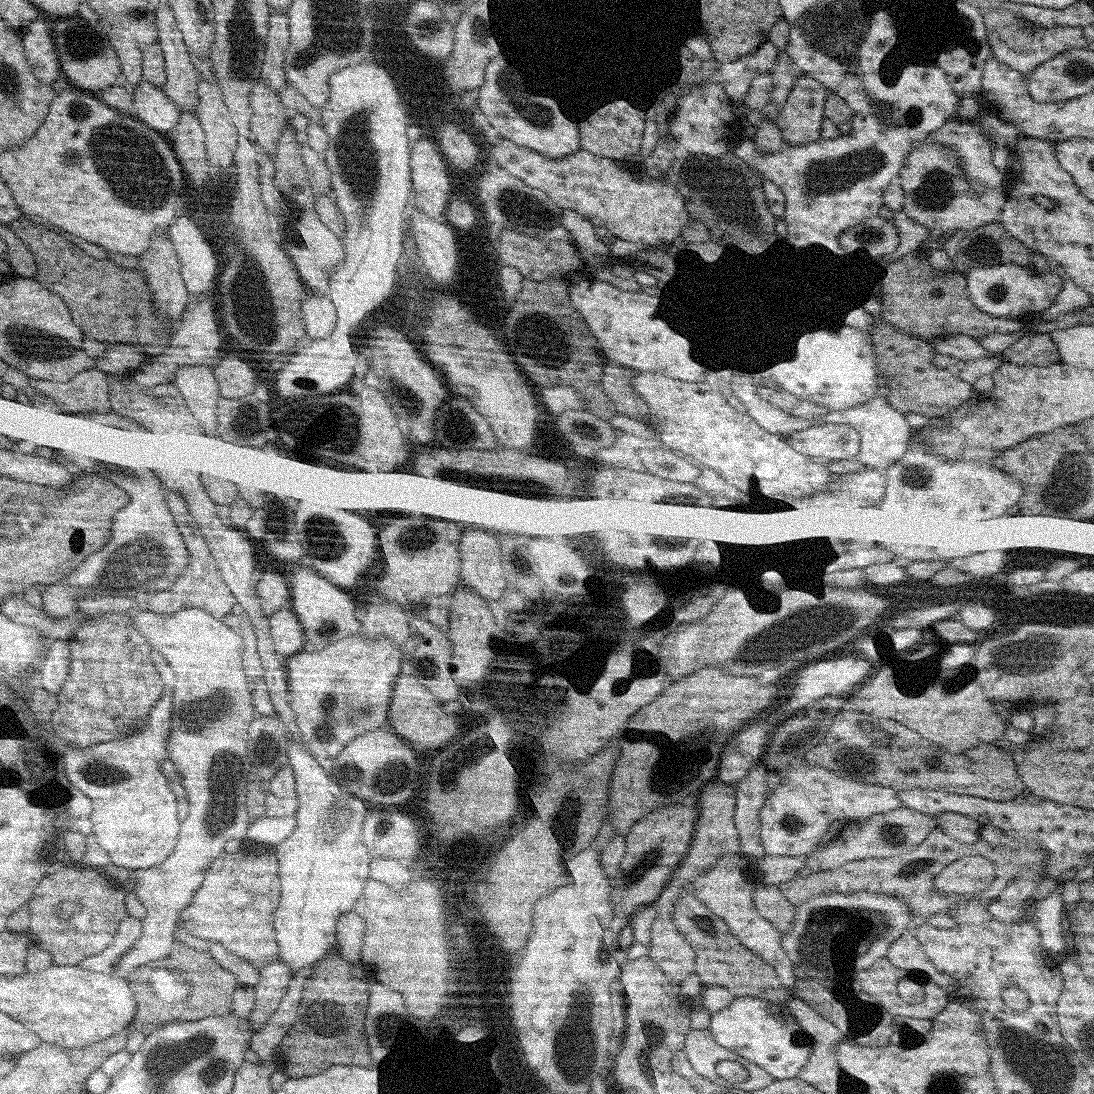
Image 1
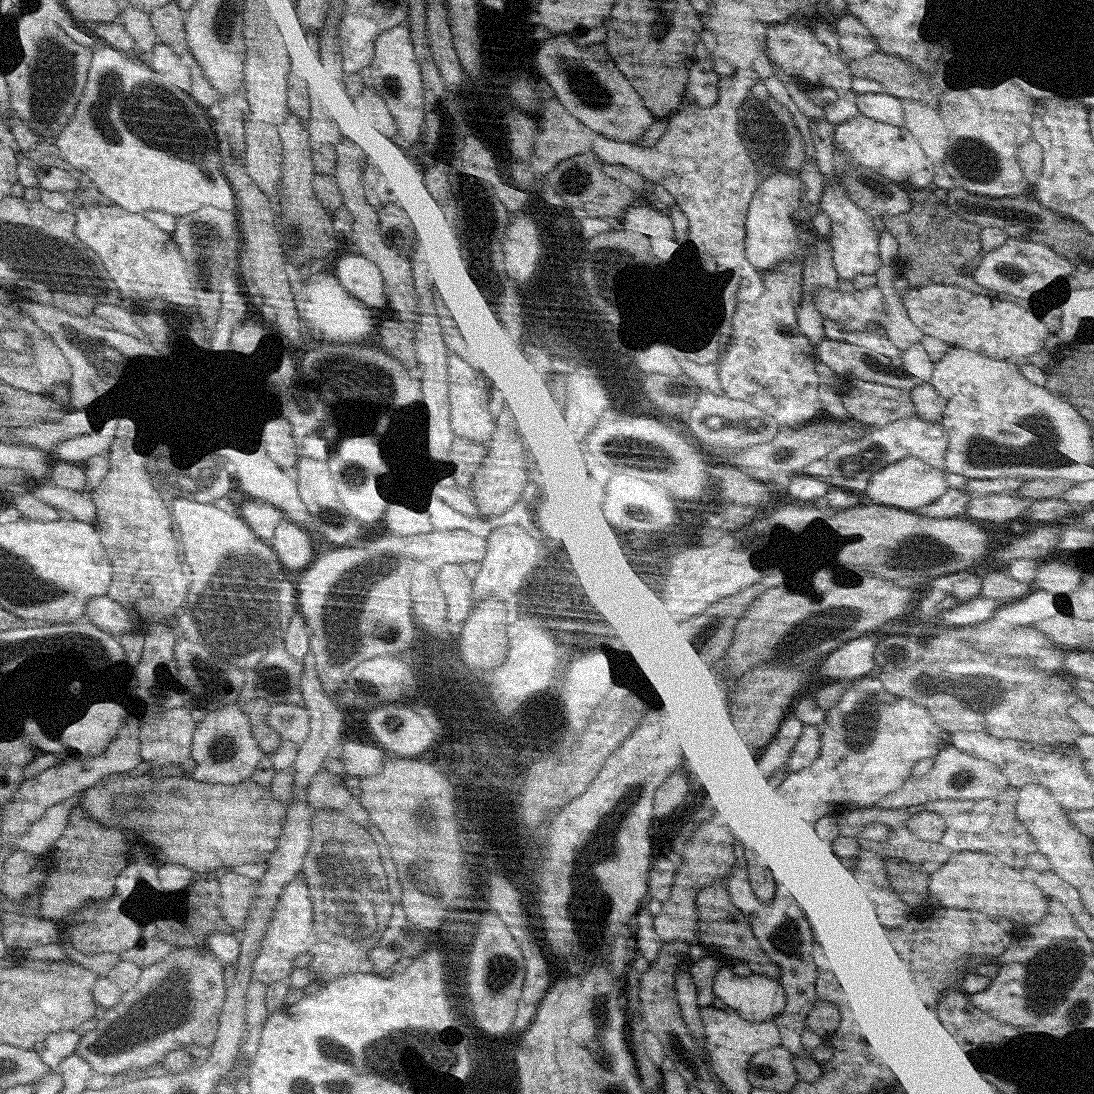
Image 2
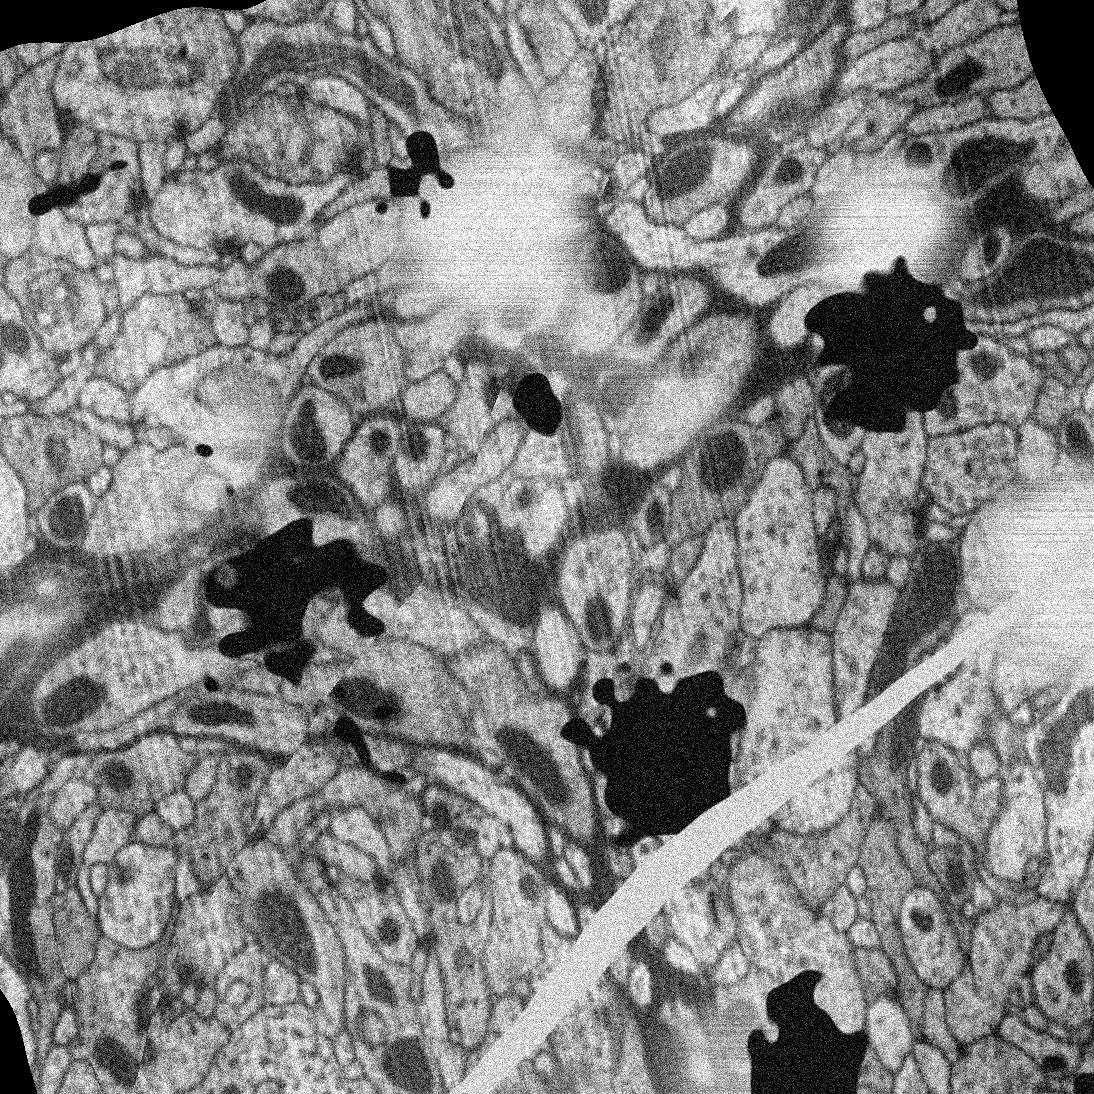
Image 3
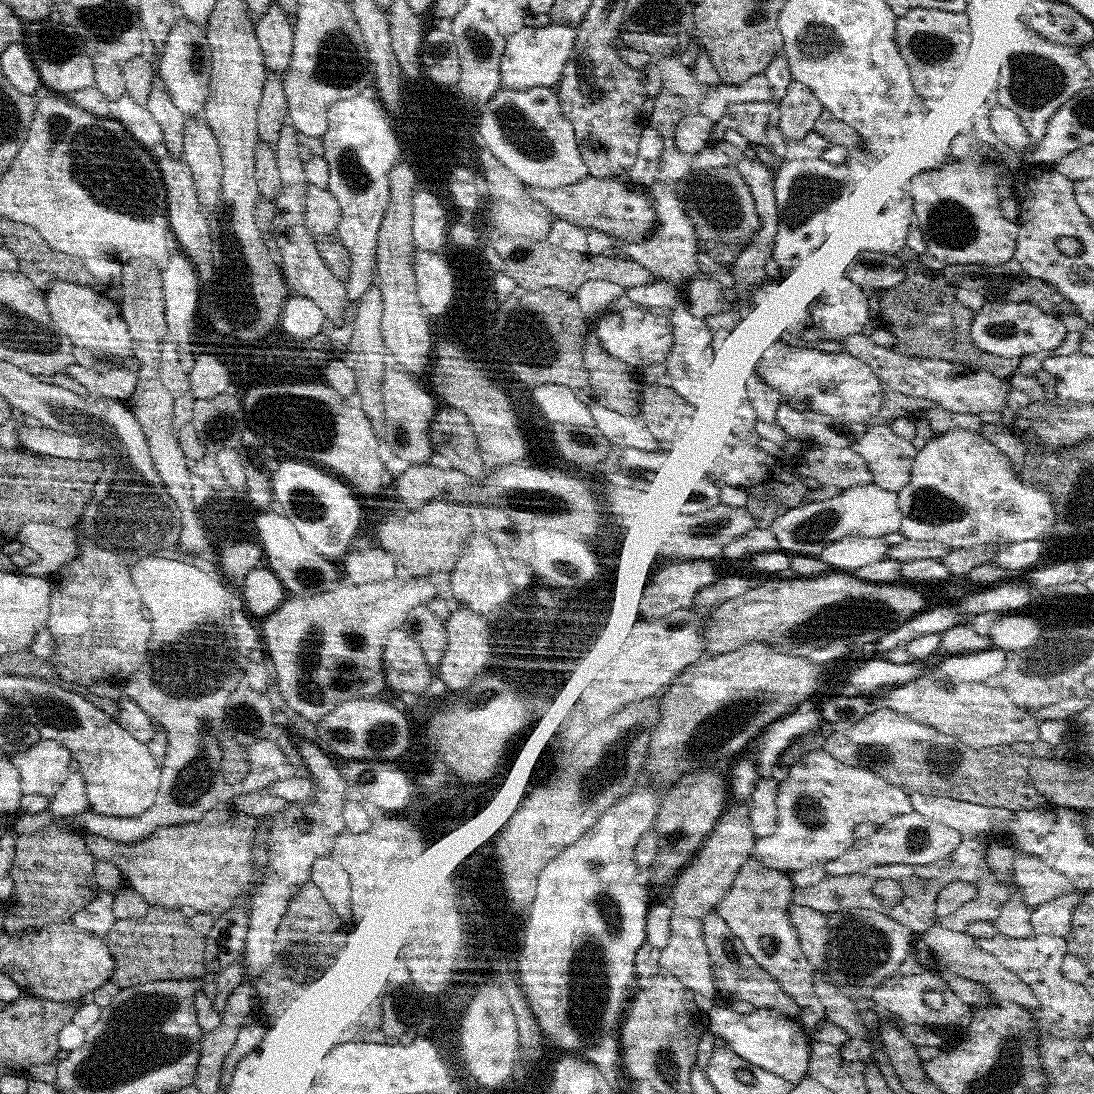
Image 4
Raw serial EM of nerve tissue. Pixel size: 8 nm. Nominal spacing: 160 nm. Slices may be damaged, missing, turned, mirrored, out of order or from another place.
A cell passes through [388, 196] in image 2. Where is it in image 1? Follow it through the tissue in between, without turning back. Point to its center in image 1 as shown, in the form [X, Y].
[320, 176]

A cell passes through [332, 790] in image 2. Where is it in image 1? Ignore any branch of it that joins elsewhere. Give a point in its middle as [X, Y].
[351, 930]

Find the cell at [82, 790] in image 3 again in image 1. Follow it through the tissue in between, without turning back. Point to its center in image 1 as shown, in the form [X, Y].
[666, 1093]

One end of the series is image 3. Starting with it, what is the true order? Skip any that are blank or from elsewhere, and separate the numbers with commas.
3, 1, 4, 2

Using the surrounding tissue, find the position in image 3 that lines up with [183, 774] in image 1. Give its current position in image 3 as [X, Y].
[256, 240]

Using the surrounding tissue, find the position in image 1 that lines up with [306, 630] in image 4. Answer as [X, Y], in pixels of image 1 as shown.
[319, 667]

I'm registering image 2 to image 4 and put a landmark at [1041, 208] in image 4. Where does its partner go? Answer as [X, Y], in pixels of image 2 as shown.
[1061, 148]

